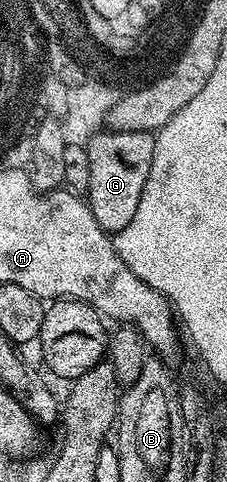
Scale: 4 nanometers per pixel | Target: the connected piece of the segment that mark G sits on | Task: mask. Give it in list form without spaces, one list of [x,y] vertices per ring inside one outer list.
[[[98,131],[85,142],[92,174],[88,182],[88,204],[104,232],[113,235],[132,223],[132,215],[136,215],[136,207],[140,207],[140,195],[148,179],[148,171],[152,171],[154,139],[155,134],[150,131],[124,132],[114,136],[105,136]]]

